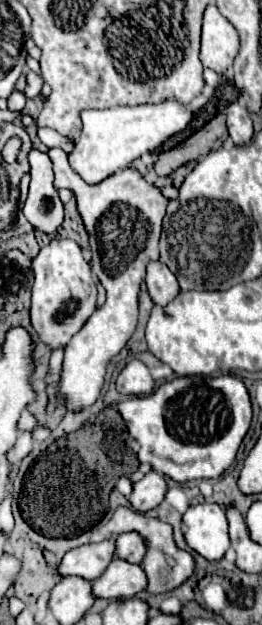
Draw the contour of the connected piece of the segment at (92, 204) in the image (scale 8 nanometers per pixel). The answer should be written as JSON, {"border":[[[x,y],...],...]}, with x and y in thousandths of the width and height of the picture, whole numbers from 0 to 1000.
{"border":[[[191,237],[183,250],[198,256],[198,269],[206,275],[206,298],[214,301],[260,301],[298,326],[298,339],[321,352],[321,365],[336,371],[336,397],[359,410],[344,410],[344,426],[351,426],[351,438],[382,448],[382,454],[405,461],[405,486],[389,493],[374,493],[336,515],[313,522],[313,528],[260,547],[252,554],[252,566],[244,566],[244,579],[237,579],[237,608],[229,608],[229,624],[252,630],[252,650],[275,656],[313,656],[344,646],[366,643],[389,614],[397,614],[397,598],[405,598],[405,579],[420,573],[435,573],[489,547],[489,541],[504,538],[504,531],[519,528],[519,515],[527,515],[527,464],[534,454],[550,448],[557,438],[557,426],[580,416],[603,416],[603,384],[611,384],[611,371],[618,371],[618,349],[634,342],[634,330],[641,330],[641,317],[618,310],[618,301],[588,298],[580,291],[565,291],[527,272],[511,269],[481,269],[458,272],[427,282],[412,282],[405,288],[389,288],[366,298],[336,298],[260,262],[252,243],[237,237]]]}

